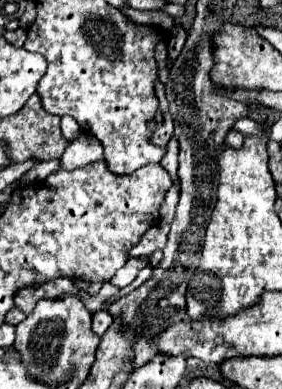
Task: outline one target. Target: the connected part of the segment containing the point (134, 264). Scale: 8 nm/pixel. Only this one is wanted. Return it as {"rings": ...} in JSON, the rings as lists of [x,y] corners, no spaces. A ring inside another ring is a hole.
{"rings":[[[130,258],[125,265],[117,271],[115,278],[113,278],[111,282],[113,282],[115,286],[119,286],[119,288],[129,286],[129,284],[135,280],[137,272],[139,272],[145,264],[149,264],[149,258],[143,258],[143,262],[137,258]]]}

